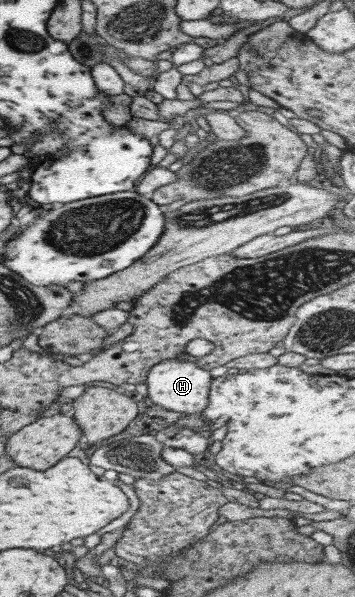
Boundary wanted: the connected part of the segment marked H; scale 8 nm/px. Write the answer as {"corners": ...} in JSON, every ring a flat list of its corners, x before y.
{"corners":[[189,359,161,360,155,366,151,366,145,375,144,386,147,391,145,399,148,404,157,404,173,412,201,413,208,403,211,379,209,371,195,366]]}

